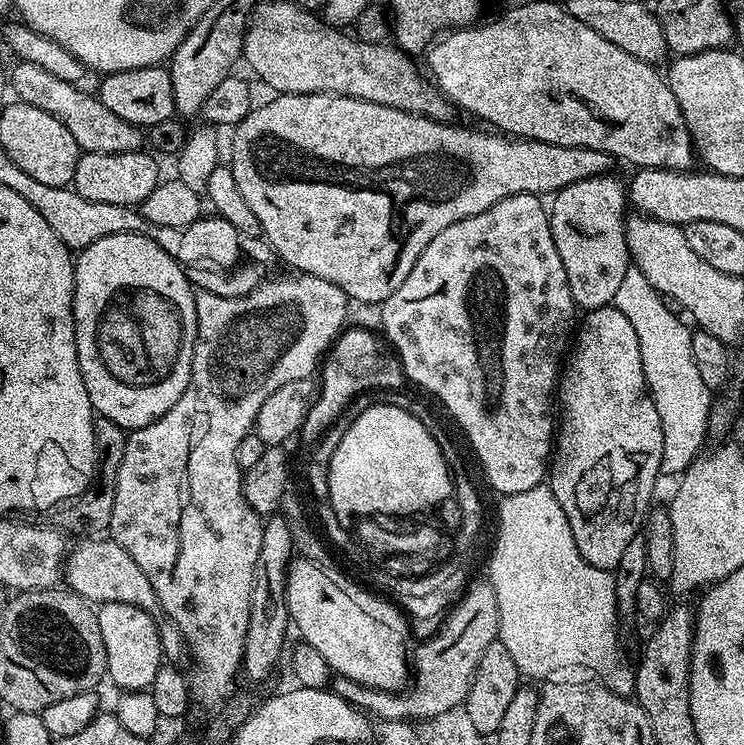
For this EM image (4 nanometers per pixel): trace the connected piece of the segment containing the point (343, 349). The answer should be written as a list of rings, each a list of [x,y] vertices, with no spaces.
[[[350,328],[341,331],[323,357],[318,391],[304,420],[304,427],[298,433],[298,440],[305,446],[316,444],[322,434],[326,434],[334,418],[338,418],[338,414],[342,414],[344,407],[360,392],[370,392],[373,388],[399,389],[403,385],[400,383],[405,383],[406,377],[400,358],[387,343],[379,335],[376,337],[364,328]]]

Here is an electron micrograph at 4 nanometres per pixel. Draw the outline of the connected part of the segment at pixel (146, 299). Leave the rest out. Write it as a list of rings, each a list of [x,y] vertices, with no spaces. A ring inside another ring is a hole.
[[[134,233],[110,234],[109,237],[99,238],[92,245],[82,248],[74,260],[76,266],[76,285],[72,295],[72,313],[76,323],[76,353],[78,354],[78,366],[82,370],[82,382],[86,382],[86,394],[92,403],[92,410],[96,416],[110,418],[118,427],[125,430],[150,426],[178,398],[182,398],[182,390],[190,382],[190,370],[192,369],[192,359],[194,358],[194,342],[198,334],[198,318],[196,317],[196,292],[192,284],[188,281],[188,276],[182,265],[171,257],[161,246],[155,244],[150,237]]]

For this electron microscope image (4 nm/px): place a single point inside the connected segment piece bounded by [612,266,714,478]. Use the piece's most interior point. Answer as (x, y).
(683, 401)

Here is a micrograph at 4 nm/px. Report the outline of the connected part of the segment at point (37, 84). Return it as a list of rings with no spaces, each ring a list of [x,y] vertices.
[[[21,60],[13,63],[12,88],[16,91],[15,99],[22,104],[38,106],[38,110],[46,110],[46,114],[54,114],[70,134],[74,134],[74,142],[78,142],[81,153],[122,154],[138,152],[145,147],[146,136],[137,125],[118,118],[107,106],[102,106],[99,95],[83,92],[82,87],[70,81],[62,81],[53,74],[46,74],[30,62]]]

